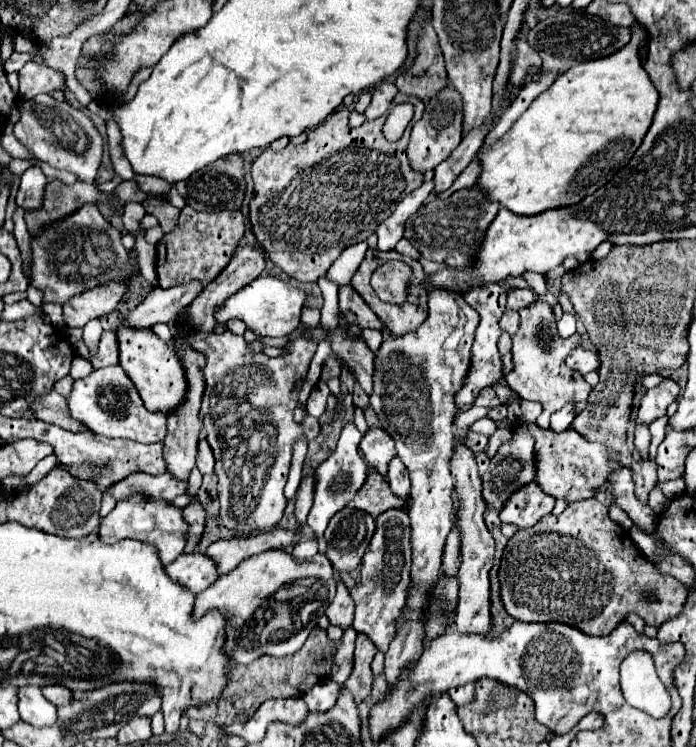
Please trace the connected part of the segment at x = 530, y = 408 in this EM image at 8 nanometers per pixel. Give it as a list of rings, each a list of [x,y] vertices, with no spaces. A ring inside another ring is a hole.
[[[522,402],[522,414],[526,416],[528,422],[534,422],[542,414],[542,406],[538,402]]]

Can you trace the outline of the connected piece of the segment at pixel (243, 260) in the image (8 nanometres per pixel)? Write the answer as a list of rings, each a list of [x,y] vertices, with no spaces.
[[[242,246],[242,248],[238,248],[236,254],[234,254],[234,258],[230,260],[230,264],[220,272],[220,276],[218,276],[214,282],[210,282],[198,297],[185,307],[184,311],[188,318],[188,326],[198,326],[198,330],[210,332],[210,330],[214,328],[214,324],[216,324],[216,320],[214,320],[214,310],[216,310],[218,306],[222,306],[222,302],[224,302],[226,298],[230,298],[230,296],[236,294],[240,288],[244,288],[248,282],[252,282],[254,278],[258,278],[258,276],[262,274],[264,266],[266,266],[266,258],[264,258],[264,254],[262,254],[260,248],[256,248],[256,246]]]

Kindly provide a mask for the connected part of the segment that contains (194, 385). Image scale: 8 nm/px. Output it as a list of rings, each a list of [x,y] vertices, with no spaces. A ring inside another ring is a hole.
[[[176,336],[176,352],[186,368],[186,378],[188,378],[188,394],[186,394],[186,402],[172,414],[168,414],[168,434],[164,438],[164,458],[166,458],[166,470],[168,474],[174,474],[174,478],[186,482],[190,478],[192,468],[196,466],[196,450],[198,450],[198,432],[202,428],[202,422],[198,418],[198,410],[200,410],[200,402],[202,402],[202,394],[204,394],[204,374],[202,368],[206,364],[206,358],[192,350],[180,336]]]

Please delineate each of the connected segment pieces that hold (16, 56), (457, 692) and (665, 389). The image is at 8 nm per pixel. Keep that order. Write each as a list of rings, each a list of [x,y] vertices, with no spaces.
[[[13,52],[13,54],[4,64],[5,71],[7,73],[19,72],[24,64],[31,60],[32,56],[29,53]]]
[[[462,684],[462,686],[456,686],[456,688],[448,690],[448,694],[456,704],[466,704],[466,702],[472,700],[472,690],[474,690],[472,684]]]
[[[672,378],[660,382],[656,388],[648,390],[640,402],[638,408],[638,416],[636,416],[636,424],[652,424],[656,418],[666,414],[668,404],[672,404],[678,396],[678,382],[674,382]]]

